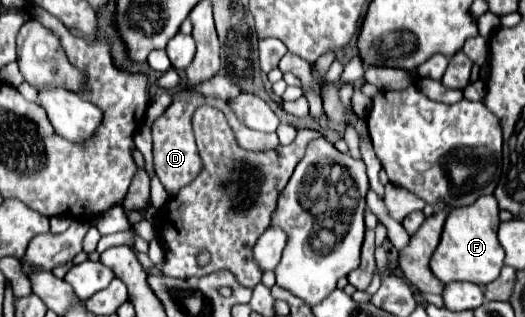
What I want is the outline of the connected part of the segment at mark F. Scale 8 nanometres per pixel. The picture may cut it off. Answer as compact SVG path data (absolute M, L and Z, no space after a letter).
M483 196L467 208L451 210L449 218L445 220L441 242L435 248L429 262L431 272L443 284L463 280L485 286L493 282L499 276L505 258L505 252L497 240L497 228L499 228L499 206L495 196Z

